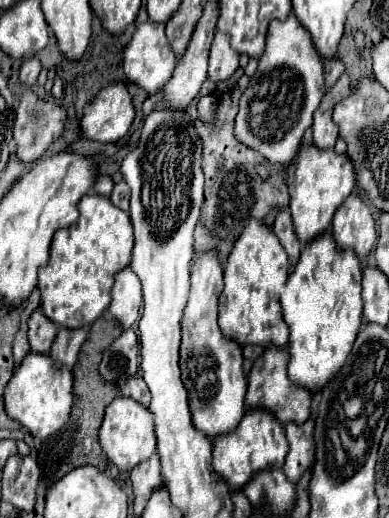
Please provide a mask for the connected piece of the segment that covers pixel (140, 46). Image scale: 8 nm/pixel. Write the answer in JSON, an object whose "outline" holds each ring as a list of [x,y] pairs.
{"outline":[[[152,21],[140,23],[136,27],[130,43],[124,49],[124,73],[126,73],[128,81],[136,83],[138,87],[146,89],[152,95],[160,87],[164,87],[164,83],[170,79],[174,65],[176,65],[176,55],[174,55],[170,41],[166,37],[164,23],[152,23]]]}

